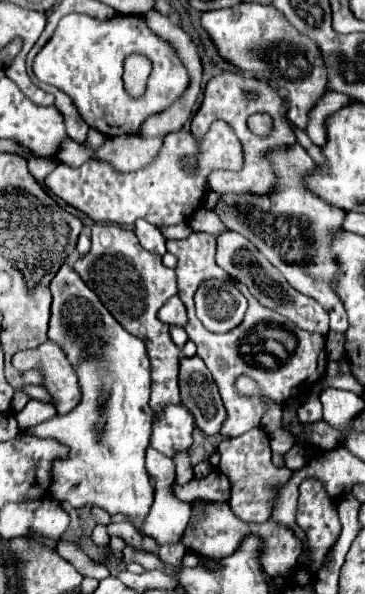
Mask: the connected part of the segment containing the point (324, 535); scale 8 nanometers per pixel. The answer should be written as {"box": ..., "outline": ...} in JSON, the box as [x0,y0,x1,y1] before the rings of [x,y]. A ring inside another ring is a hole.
{"box":[297,480,341,570],"outline":[[[319,480],[301,482],[297,524],[305,530],[309,538],[309,566],[311,570],[317,570],[341,532],[341,524],[337,522],[337,508],[333,500],[325,494]]]}

